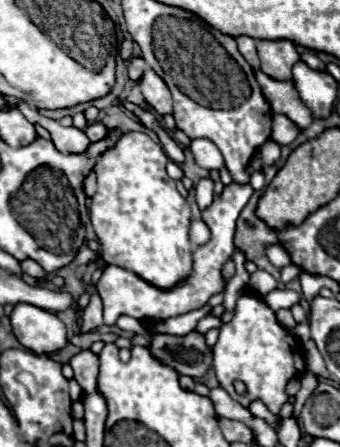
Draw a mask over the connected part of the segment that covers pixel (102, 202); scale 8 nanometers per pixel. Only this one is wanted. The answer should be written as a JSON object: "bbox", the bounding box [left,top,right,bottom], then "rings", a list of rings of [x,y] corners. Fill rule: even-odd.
{"bbox":[89,132,193,290],"rings":[[[127,132],[117,146],[95,164],[97,194],[91,198],[89,216],[107,264],[135,272],[159,290],[173,290],[191,276],[193,248],[189,240],[191,210],[177,192],[175,180],[165,172],[163,148],[143,132]]]}

